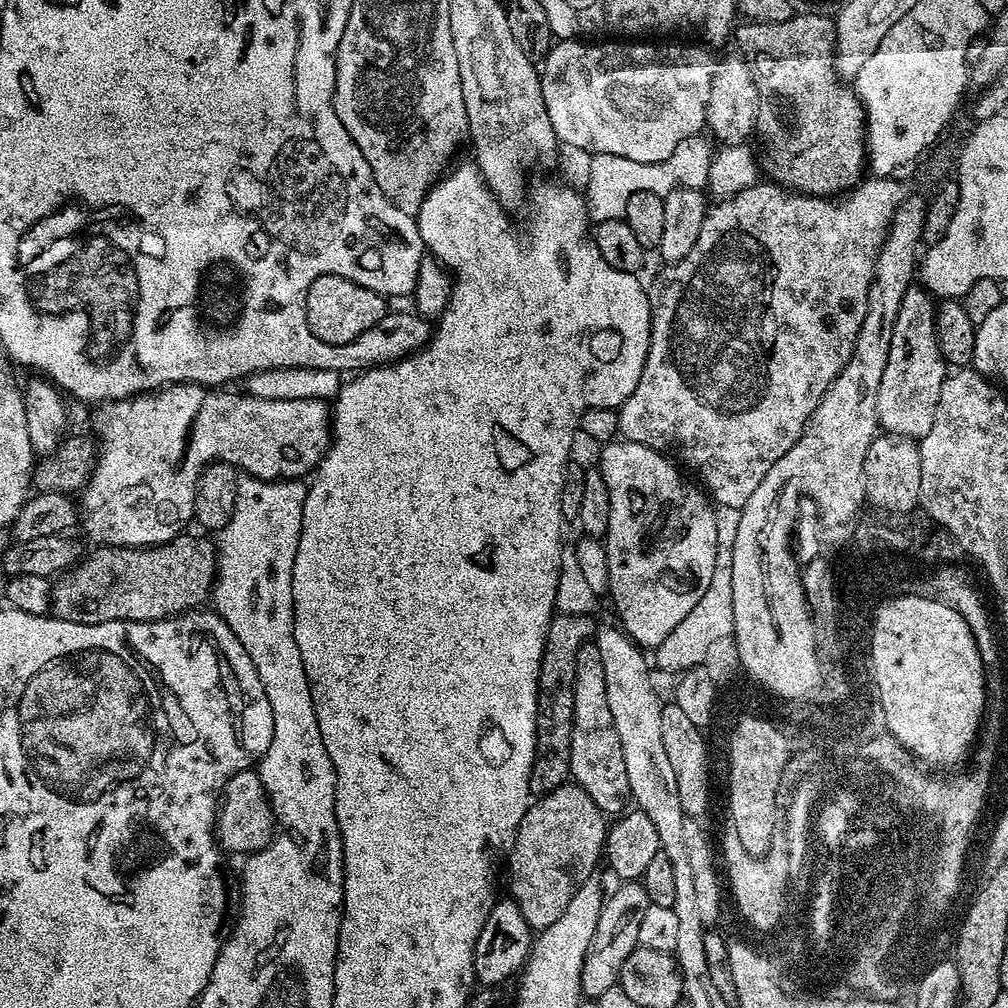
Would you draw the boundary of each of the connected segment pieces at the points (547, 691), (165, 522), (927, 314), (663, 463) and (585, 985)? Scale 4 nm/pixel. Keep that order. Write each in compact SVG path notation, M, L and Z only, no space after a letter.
M553 615L546 646L540 663L540 693L536 711L536 757L528 783L533 793L553 792L570 776L570 746L574 718L574 670L578 666L578 650L595 637L598 627L592 616Z
M170 384L157 387L150 392L141 392L140 395L130 396L126 400L104 402L95 409L95 412L97 412L92 424L96 427L97 433L95 432L95 435L100 439L98 444L99 455L96 457L96 466L92 470L92 476L88 479L87 486L82 489L78 496L78 512L82 517L82 528L84 524L84 532L93 540L93 545L109 548L154 548L158 544L170 544L175 536L181 535L187 529L184 527L188 523L190 525L193 523L192 511L194 510L196 487L201 474L204 473L209 464L217 462L231 464L241 473L257 476L260 480L295 480L307 477L323 460L324 455L328 452L329 444L332 443L332 417L327 399L307 396L306 398L267 400L266 398L247 395L243 391L240 391L241 393L228 391L232 390L217 390L215 387L203 384Z
M913 286L906 290L906 294L902 298L902 306L898 308L898 322L894 322L894 334L890 338L890 354L886 358L886 370L882 370L882 382L878 386L878 406L876 407L876 418L879 427L883 429L885 433L894 436L906 436L908 439L917 442L923 440L926 434L930 434L930 426L934 426L934 418L936 417L936 411L938 410L938 398L942 394L944 379L950 375L950 368L944 359L944 355L940 349L940 343L938 342L938 334L936 333L937 307L937 301L934 299L932 293L925 290L923 287Z
M623 438L601 448L598 471L610 494L607 595L620 615L619 627L641 649L655 650L710 588L718 554L717 509L695 483L684 484L681 469L665 453Z
M624 882L619 886L621 888L613 896L611 893L605 899L602 914L598 918L598 930L594 930L594 938L588 948L580 979L580 991L585 997L599 998L606 990L616 986L623 963L639 945L639 926L649 906L648 895L640 882Z

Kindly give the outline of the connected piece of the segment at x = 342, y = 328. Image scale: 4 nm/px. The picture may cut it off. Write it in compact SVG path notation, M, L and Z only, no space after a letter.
M319 276L314 278L314 282L306 294L306 322L312 333L322 342L345 344L346 342L354 342L354 338L358 338L358 334L366 334L366 330L370 330L370 326L382 322L382 318L389 315L388 304L389 301L385 297L379 296L377 292L366 286L358 286L347 276Z

